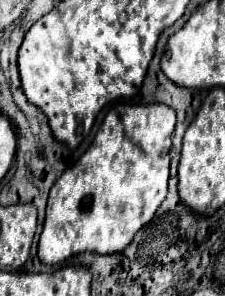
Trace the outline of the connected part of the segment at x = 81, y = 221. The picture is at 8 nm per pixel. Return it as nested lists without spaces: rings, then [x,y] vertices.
[[[117,103],[105,115],[91,147],[69,167],[51,187],[47,217],[39,237],[39,259],[45,265],[61,263],[77,253],[117,253],[123,251],[135,233],[147,225],[167,195],[169,149],[175,129],[175,111],[161,103]]]

